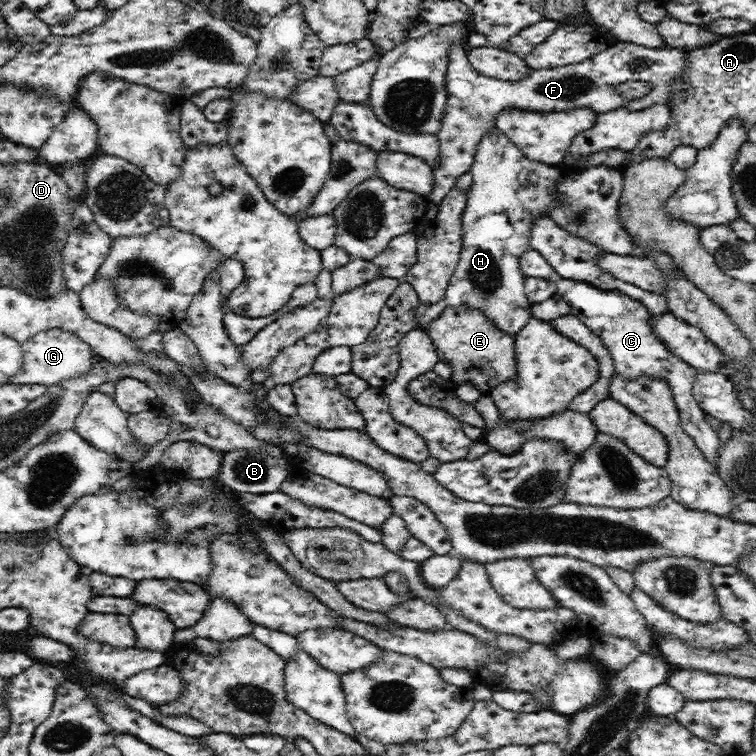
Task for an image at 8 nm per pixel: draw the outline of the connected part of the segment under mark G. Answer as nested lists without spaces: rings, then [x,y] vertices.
[[[52,328],[42,330],[37,334],[28,336],[24,342],[20,342],[21,364],[8,383],[16,385],[28,384],[56,384],[62,378],[72,378],[73,375],[82,374],[88,370],[94,353],[91,347],[76,337],[72,332]]]

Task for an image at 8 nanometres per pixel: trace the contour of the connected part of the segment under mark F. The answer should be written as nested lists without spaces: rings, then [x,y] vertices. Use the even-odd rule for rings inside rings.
[[[614,41],[606,50],[600,51],[596,56],[588,58],[580,64],[558,66],[550,70],[534,70],[530,78],[522,82],[502,82],[480,75],[469,65],[466,45],[456,46],[452,50],[451,64],[448,66],[447,87],[448,105],[444,114],[443,125],[437,134],[437,155],[429,164],[432,171],[432,188],[427,197],[433,205],[439,205],[444,200],[445,194],[458,181],[463,174],[470,173],[472,164],[480,142],[496,129],[496,122],[500,114],[506,110],[520,110],[524,113],[561,114],[565,111],[587,109],[596,113],[609,112],[614,108],[628,106],[629,110],[643,110],[652,104],[665,104],[664,99],[669,93],[669,80],[679,73],[685,57],[684,51],[672,48],[647,47],[628,41]],[[641,81],[648,83],[647,91],[635,97],[628,98],[624,95],[623,86],[628,82]]]

